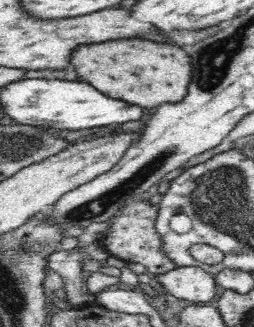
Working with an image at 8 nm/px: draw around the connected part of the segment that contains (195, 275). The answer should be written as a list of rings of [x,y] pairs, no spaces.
[[[177,266],[158,274],[155,283],[164,292],[188,302],[212,302],[216,298],[214,275],[197,266]]]

